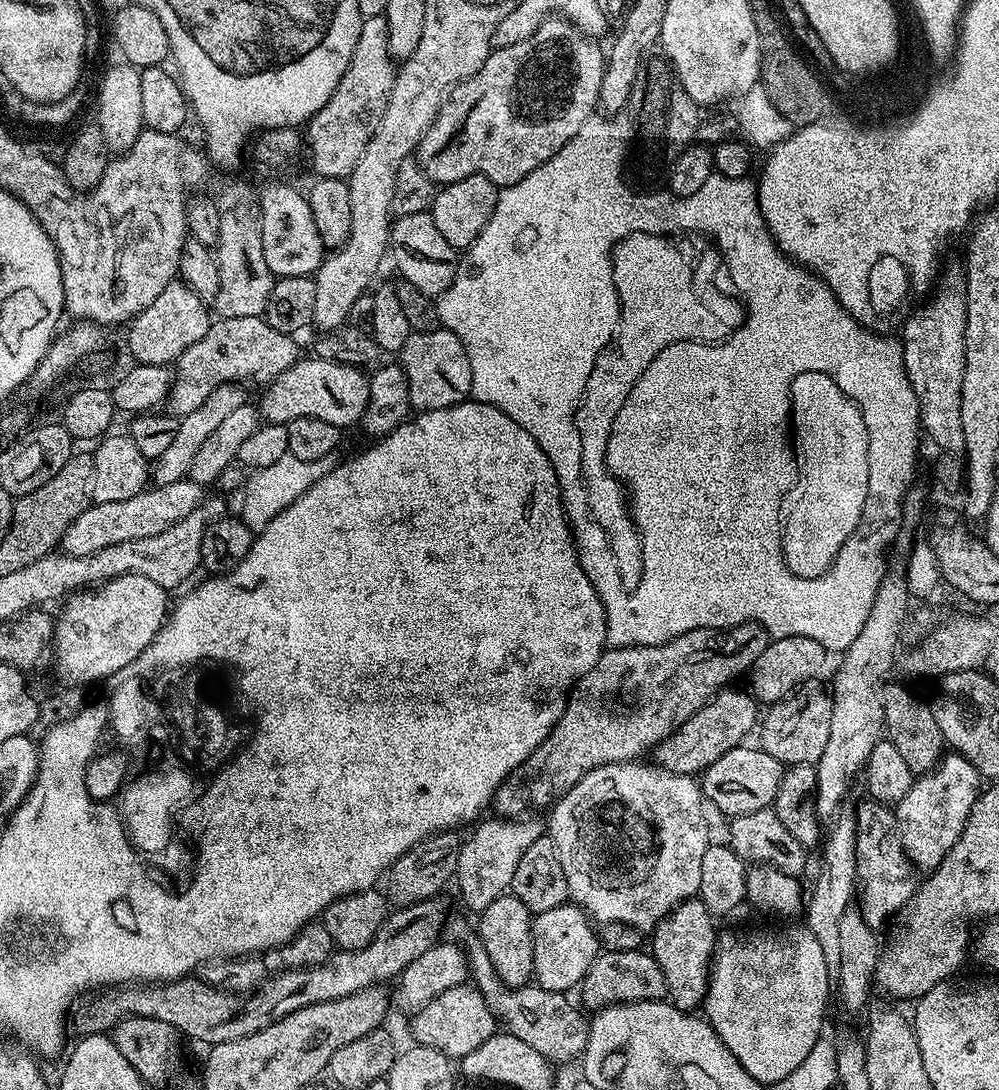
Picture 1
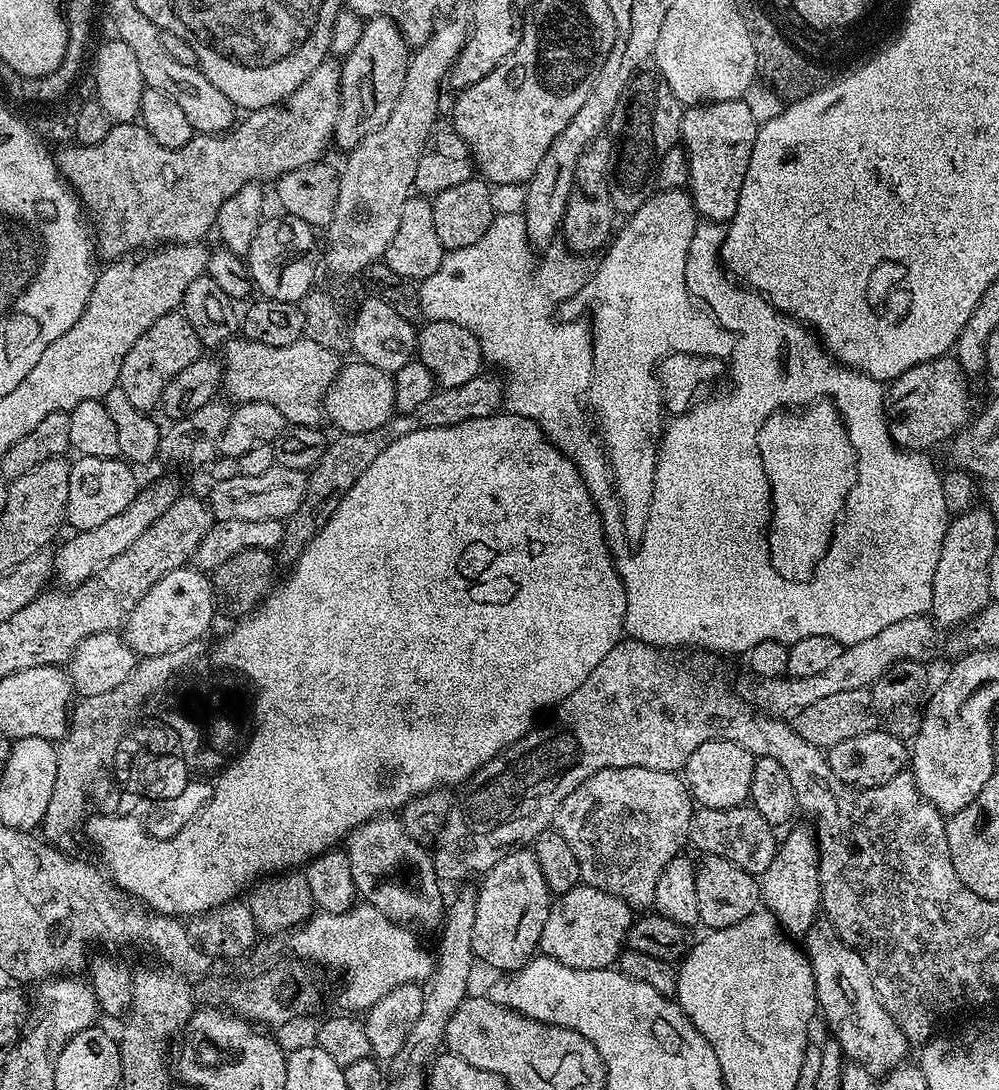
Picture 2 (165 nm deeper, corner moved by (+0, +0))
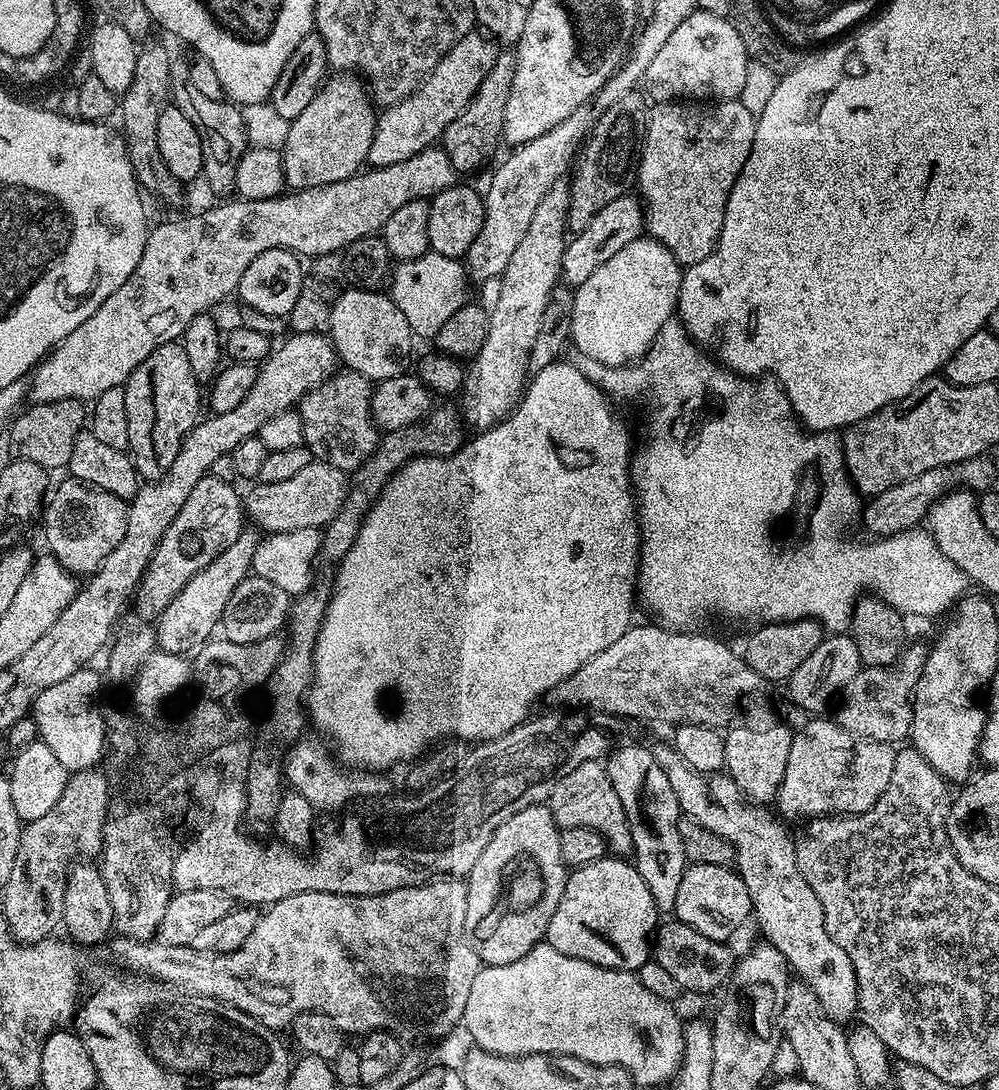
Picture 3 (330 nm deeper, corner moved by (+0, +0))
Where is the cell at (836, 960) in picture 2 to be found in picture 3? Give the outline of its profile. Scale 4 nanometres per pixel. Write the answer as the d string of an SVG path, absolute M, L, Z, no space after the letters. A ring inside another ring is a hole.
M668 742L655 745L652 753L658 760L658 766L662 766L662 770L666 772L666 778L670 778L670 786L674 786L674 794L678 794L681 813L687 819L698 822L698 826L706 826L706 830L730 842L734 853L735 871L740 873L742 882L746 882L754 920L760 923L760 928L765 934L763 937L788 959L789 969L795 975L796 972L800 975L797 976L799 983L810 986L810 990L814 990L814 998L818 998L822 1010L828 1017L841 1026L847 1025L858 1012L858 982L854 978L854 968L850 958L846 958L846 952L842 950L842 946L838 946L838 942L834 942L834 938L830 938L826 930L822 902L818 902L818 894L810 890L806 878L802 878L802 870L798 870L796 841L793 833L788 833L783 828L785 825L765 805L755 804L753 800L748 800L746 794L742 794L742 790L738 790L736 783L726 774L694 771L684 763L684 759Z

